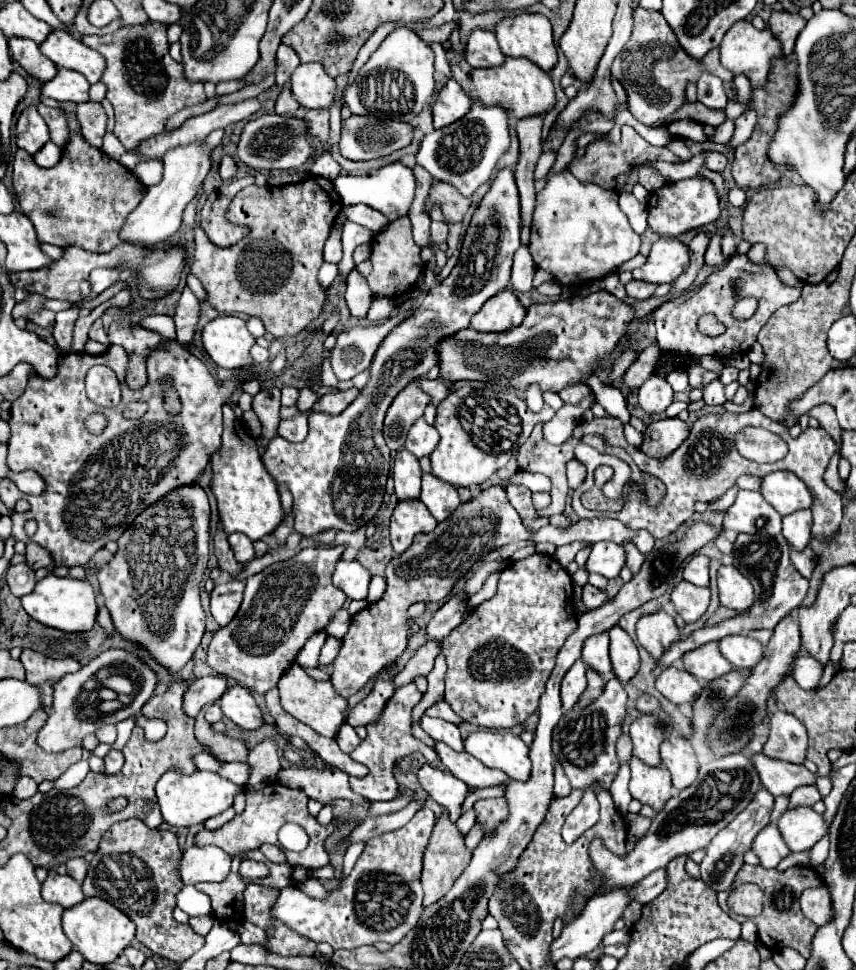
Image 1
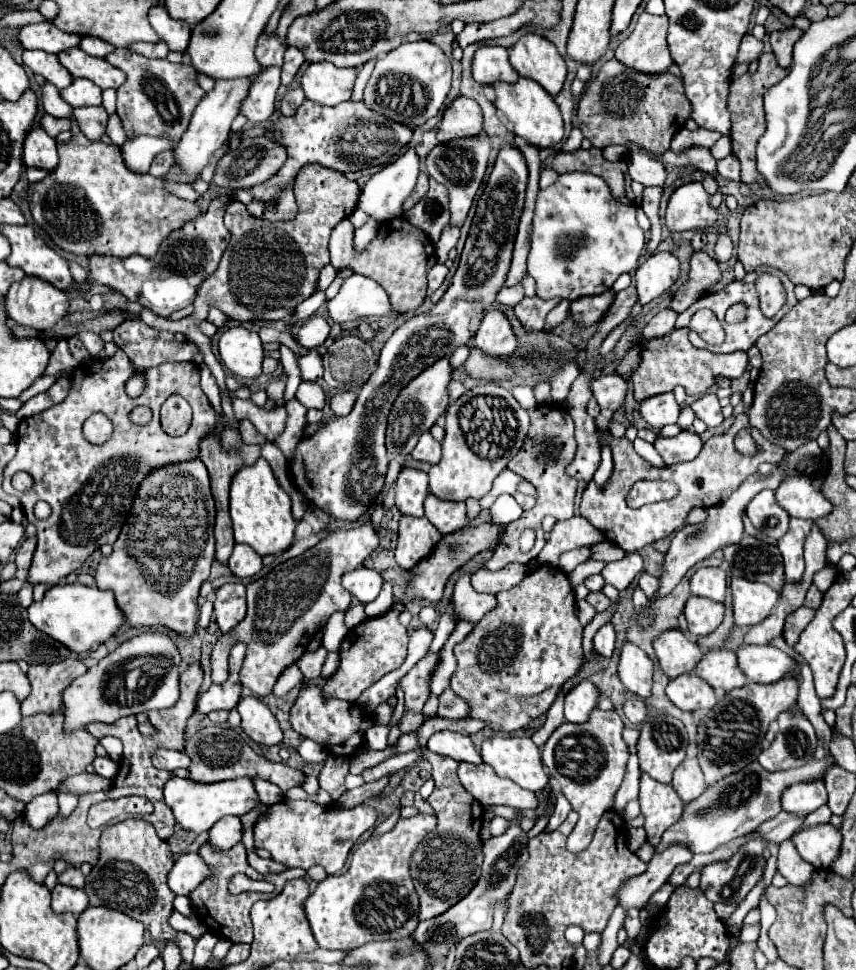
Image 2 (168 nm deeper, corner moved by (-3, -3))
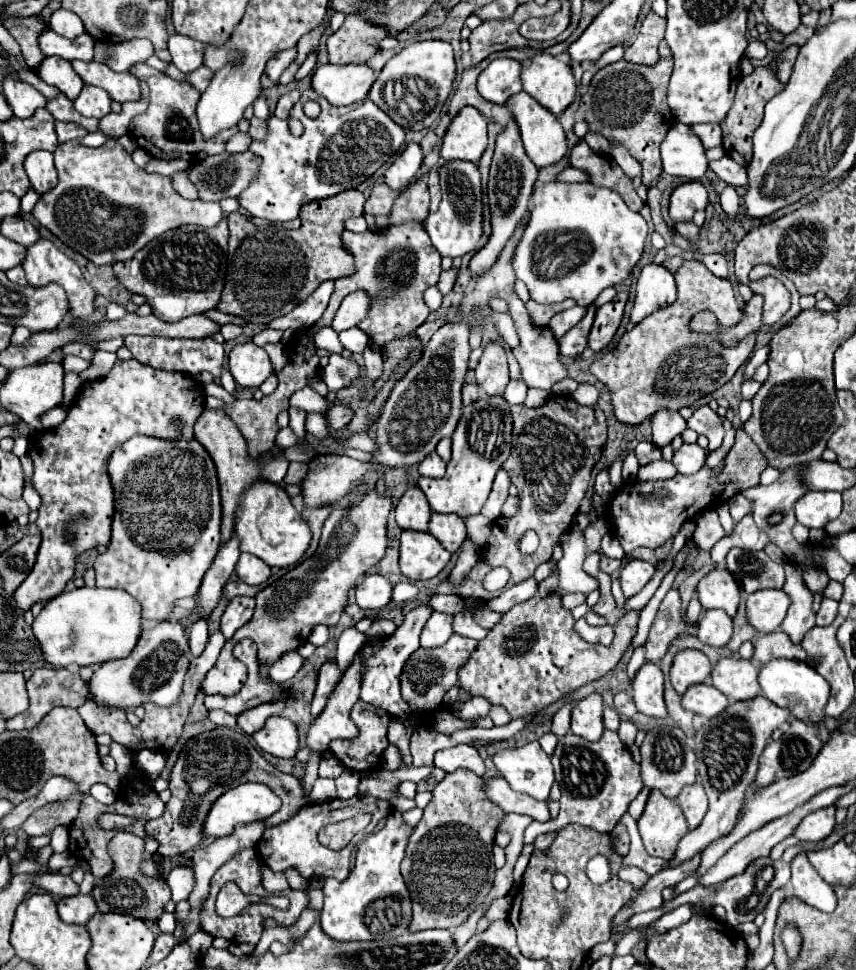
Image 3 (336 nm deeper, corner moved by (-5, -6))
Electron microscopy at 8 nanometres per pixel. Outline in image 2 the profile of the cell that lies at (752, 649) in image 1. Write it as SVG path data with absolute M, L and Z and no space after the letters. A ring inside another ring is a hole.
M744 645L736 655L740 669L752 683L776 683L788 673L796 679L796 683L800 683L798 663L788 653L772 645Z

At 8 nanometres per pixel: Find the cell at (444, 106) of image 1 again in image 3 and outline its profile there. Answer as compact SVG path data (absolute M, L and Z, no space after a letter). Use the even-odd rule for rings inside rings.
M464 106L444 134L440 156L444 160L480 160L486 150L486 122L488 120L474 106Z

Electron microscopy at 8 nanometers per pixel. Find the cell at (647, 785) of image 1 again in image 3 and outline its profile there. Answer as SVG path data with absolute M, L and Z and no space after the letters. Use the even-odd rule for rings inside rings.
M652 790L638 820L638 830L646 852L668 860L676 850L676 842L688 832L688 822L676 800L664 798L660 790Z

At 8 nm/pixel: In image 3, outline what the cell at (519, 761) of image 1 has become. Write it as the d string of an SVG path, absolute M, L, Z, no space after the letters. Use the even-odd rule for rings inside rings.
M538 742L498 750L494 754L494 764L512 790L524 792L536 800L548 800L550 786L554 784L554 772L550 756Z

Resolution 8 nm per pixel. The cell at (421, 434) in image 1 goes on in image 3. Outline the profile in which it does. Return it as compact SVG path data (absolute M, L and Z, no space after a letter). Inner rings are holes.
M430 452L428 458L424 458L424 460L418 464L418 470L420 470L422 476L442 478L444 472L446 472L446 462L444 462L436 452Z

